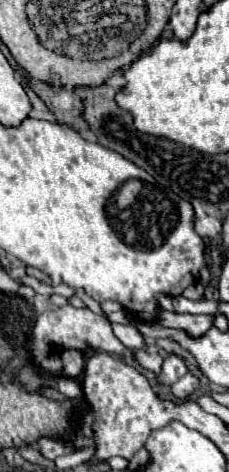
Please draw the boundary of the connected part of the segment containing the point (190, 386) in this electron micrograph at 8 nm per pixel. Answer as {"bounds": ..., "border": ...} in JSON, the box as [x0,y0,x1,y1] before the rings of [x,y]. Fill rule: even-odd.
{"bounds":[171,373,199,399],"border":[[[187,373],[185,377],[181,377],[173,387],[171,387],[171,393],[177,397],[177,399],[187,399],[191,393],[195,393],[199,387],[199,379],[193,375],[193,373]]]}

